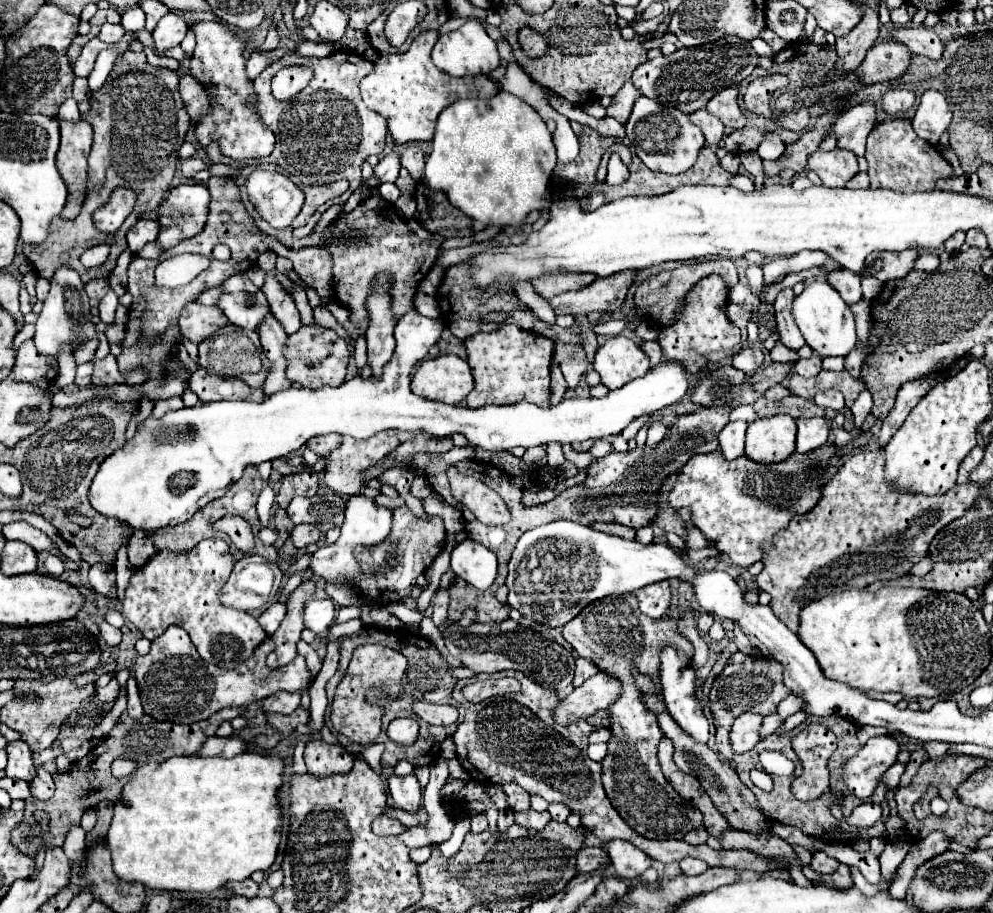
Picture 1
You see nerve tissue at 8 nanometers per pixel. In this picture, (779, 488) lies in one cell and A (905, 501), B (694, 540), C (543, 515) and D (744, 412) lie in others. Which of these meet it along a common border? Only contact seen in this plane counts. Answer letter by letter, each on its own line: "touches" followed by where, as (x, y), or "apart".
A: touches (788, 523)
B: touches (705, 535)
C: touches (695, 455)
D: apart

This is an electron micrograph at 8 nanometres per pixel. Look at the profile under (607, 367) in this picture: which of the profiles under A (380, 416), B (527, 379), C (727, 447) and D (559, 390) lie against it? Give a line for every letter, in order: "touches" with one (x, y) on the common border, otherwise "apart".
A: touches (631, 381)
B: apart
C: apart
D: apart

